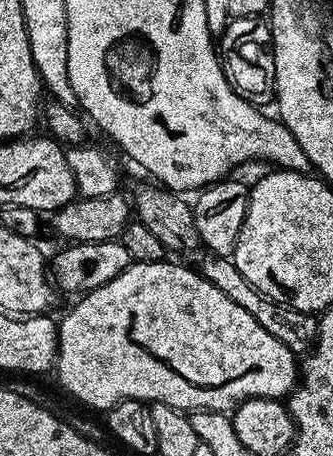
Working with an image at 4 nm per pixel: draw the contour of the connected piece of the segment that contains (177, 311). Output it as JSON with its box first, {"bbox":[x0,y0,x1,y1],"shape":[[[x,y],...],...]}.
{"bbox":[57,263,301,413],"shape":[[[137,263],[125,269],[125,273],[117,273],[113,281],[101,285],[97,289],[86,292],[80,303],[75,303],[67,311],[67,316],[58,320],[59,329],[59,353],[57,356],[57,372],[59,371],[59,383],[75,399],[80,399],[87,407],[103,407],[110,409],[122,399],[141,399],[151,403],[164,403],[170,407],[176,407],[184,413],[192,409],[197,411],[222,411],[234,412],[235,408],[246,399],[278,399],[291,394],[295,390],[295,384],[301,370],[297,362],[296,352],[290,351],[284,343],[277,341],[273,333],[265,333],[265,329],[257,321],[253,321],[250,313],[245,313],[241,305],[237,305],[217,285],[206,282],[205,277],[198,270],[182,267],[179,263]]]}

